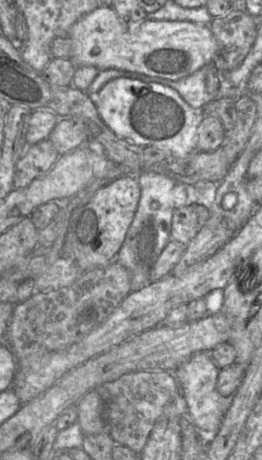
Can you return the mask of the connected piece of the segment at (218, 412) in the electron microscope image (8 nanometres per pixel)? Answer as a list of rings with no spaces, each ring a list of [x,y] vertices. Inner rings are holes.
[[[198,352],[180,364],[173,374],[187,404],[187,415],[195,428],[200,432],[200,438],[211,441],[220,428],[222,419],[229,409],[233,397],[222,396],[216,389],[220,368],[214,363],[209,352]]]

